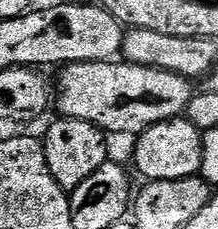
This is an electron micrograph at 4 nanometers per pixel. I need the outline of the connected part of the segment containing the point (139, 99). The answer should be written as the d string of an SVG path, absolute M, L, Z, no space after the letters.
M70 62L59 71L60 79L54 82L54 106L65 118L86 120L109 136L132 134L138 136L154 124L167 118L181 117L187 111L194 93L193 83L174 72L166 72L149 66L136 66L132 62Z

